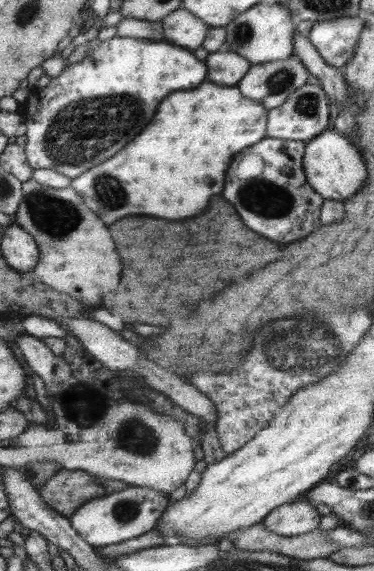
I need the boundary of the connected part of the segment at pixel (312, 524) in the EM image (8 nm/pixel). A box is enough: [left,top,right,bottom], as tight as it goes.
[261,500,321,536]

